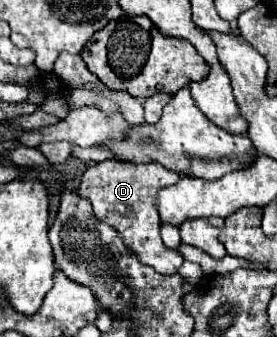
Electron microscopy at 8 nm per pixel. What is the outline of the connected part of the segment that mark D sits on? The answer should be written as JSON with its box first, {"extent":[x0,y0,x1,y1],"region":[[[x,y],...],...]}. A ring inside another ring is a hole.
{"extent":[77,160,183,276],"region":[[[103,160],[85,170],[77,192],[91,200],[95,216],[111,224],[123,236],[125,244],[139,256],[139,260],[143,260],[143,264],[149,264],[157,272],[171,276],[181,268],[183,256],[177,250],[165,248],[161,242],[161,236],[159,236],[161,220],[159,220],[159,214],[155,212],[155,196],[159,188],[177,184],[179,178],[181,176],[177,172],[163,168],[159,162],[135,164],[135,162]]]}

